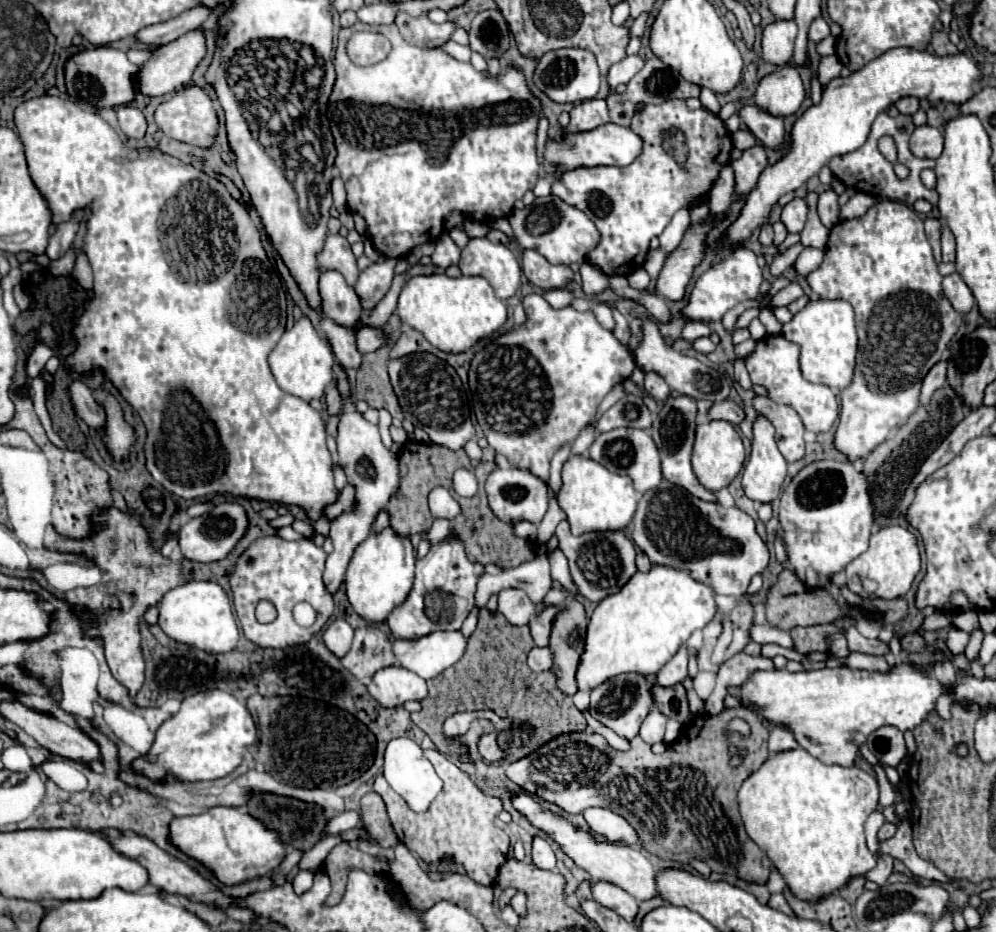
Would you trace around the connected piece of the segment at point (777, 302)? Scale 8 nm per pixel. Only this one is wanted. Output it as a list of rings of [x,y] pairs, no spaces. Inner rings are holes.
[[[794,281],[794,283],[790,283],[788,287],[780,289],[780,291],[770,299],[770,307],[784,307],[784,305],[790,305],[792,301],[796,301],[796,299],[802,297],[802,295],[804,295],[802,287]]]

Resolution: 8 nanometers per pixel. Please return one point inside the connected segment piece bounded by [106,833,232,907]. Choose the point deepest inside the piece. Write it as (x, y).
(167, 874)

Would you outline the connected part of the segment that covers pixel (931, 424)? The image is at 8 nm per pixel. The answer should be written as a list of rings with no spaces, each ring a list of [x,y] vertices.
[[[946,385],[932,395],[930,405],[918,407],[914,411],[914,415],[910,415],[910,419],[894,433],[892,439],[886,439],[884,443],[880,443],[864,459],[862,473],[866,475],[866,481],[868,481],[876,527],[886,527],[892,523],[892,517],[896,515],[904,495],[910,489],[910,479],[914,479],[914,475],[918,473],[922,459],[926,459],[926,455],[930,455],[930,445],[932,445],[932,451],[934,451],[934,447],[938,447],[938,433],[940,433],[940,443],[942,443],[942,439],[964,419],[966,413],[968,413],[968,407]]]

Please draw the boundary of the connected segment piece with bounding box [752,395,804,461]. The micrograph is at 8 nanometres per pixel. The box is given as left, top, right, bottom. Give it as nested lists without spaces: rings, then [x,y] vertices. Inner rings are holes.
[[[756,395],[752,399],[754,409],[770,419],[770,423],[776,427],[776,443],[780,453],[786,457],[786,461],[798,461],[804,457],[804,425],[800,415],[790,405],[774,403],[770,397]]]

